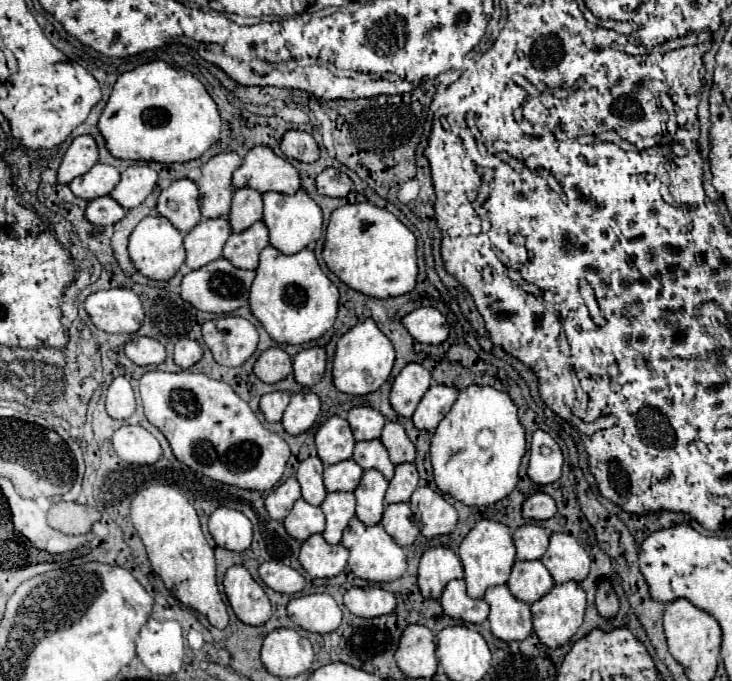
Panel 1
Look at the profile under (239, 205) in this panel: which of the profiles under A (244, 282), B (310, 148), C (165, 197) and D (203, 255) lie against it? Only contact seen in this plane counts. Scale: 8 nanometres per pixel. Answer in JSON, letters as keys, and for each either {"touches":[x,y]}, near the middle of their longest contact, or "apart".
{"A":"apart","B":"apart","C":"apart","D":{"touches":[230,224]}}

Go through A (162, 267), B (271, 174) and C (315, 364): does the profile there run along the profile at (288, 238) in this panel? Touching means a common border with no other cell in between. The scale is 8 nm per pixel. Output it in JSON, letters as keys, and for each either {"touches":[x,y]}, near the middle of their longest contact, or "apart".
{"A":"apart","B":{"touches":[281,193]},"C":"apart"}

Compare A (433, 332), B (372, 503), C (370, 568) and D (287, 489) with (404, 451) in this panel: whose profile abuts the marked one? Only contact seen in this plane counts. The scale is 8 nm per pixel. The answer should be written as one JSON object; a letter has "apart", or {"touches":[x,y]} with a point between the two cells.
{"A":"apart","B":"apart","C":"apart","D":"apart"}

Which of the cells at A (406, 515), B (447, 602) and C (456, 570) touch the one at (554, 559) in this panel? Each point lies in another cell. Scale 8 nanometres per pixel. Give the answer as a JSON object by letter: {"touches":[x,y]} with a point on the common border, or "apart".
{"A":"apart","B":"apart","C":"apart"}

